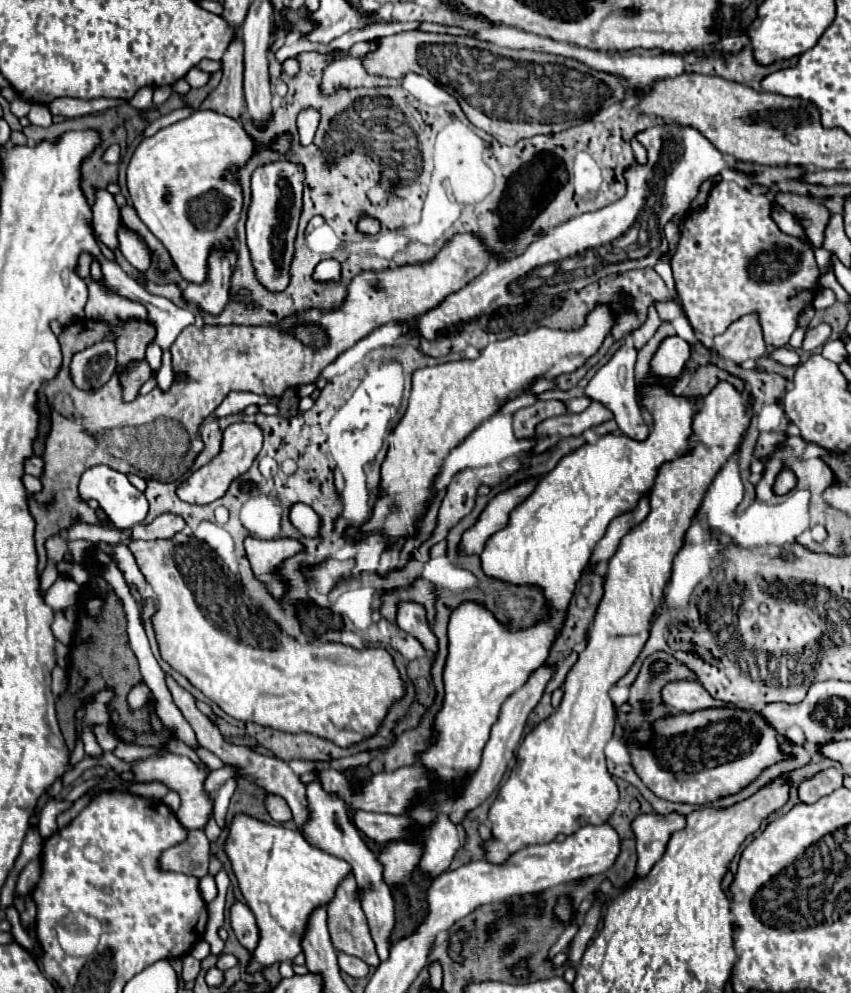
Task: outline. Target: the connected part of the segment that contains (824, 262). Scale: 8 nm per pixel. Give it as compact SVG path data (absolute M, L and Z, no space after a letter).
M814 249L816 251L816 263L818 263L818 267L824 271L824 273L828 273L828 271L832 271L832 253L830 251L826 251L826 249Z

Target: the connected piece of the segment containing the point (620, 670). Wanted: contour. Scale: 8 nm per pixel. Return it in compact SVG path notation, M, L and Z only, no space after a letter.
M726 381L718 383L716 389L698 405L698 411L692 419L692 449L690 453L676 457L676 461L666 461L656 475L654 487L650 489L650 515L636 525L628 535L622 537L614 557L608 563L606 583L604 583L604 597L598 605L596 619L590 629L590 637L586 649L580 653L580 659L568 673L564 681L564 699L560 707L544 719L538 727L532 729L524 737L516 753L516 765L508 777L508 781L500 787L494 805L490 807L490 821L494 839L486 841L486 859L492 863L502 863L514 851L534 845L534 843L548 843L554 841L558 833L572 835L582 825L600 825L604 823L618 805L618 787L610 773L606 771L604 759L604 745L612 739L614 733L614 717L616 707L610 699L610 689L624 677L634 661L638 659L650 631L650 619L662 599L666 581L672 575L672 559L680 551L684 543L684 535L696 517L696 511L708 491L710 483L714 481L716 473L722 465L730 459L734 451L738 451L742 435L750 423L750 403L744 403L742 395L728 385Z

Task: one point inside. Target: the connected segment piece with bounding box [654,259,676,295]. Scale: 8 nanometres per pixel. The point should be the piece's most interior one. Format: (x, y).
(662, 269)

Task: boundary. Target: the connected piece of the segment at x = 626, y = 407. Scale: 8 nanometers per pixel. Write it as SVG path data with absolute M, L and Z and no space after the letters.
M630 345L620 347L620 351L604 365L598 369L598 373L590 379L590 383L586 385L586 395L594 401L604 403L612 413L614 419L620 427L620 431L626 437L636 437L636 441L644 441L644 437L648 437L648 429L650 425L642 423L642 413L636 401L636 387L634 387L634 363L636 363L636 349Z

